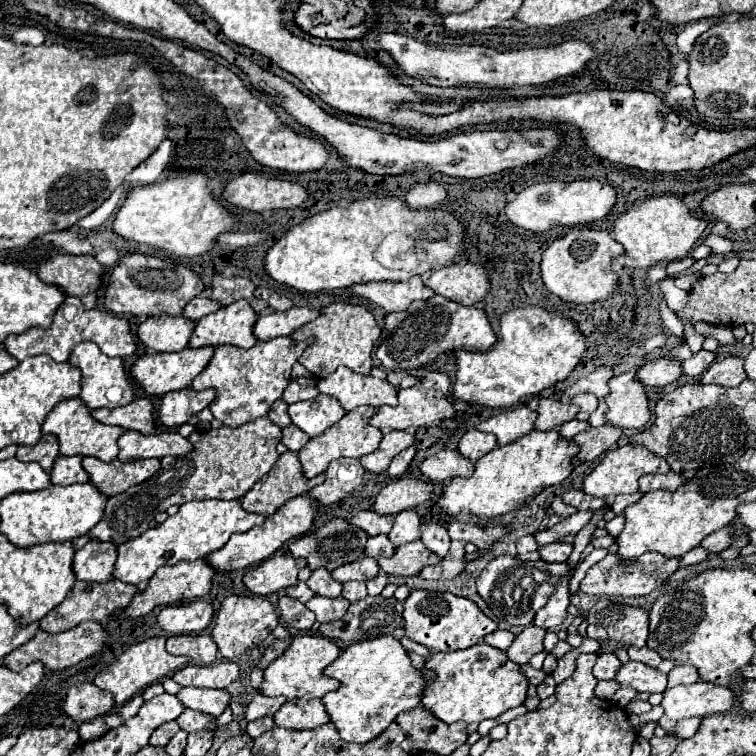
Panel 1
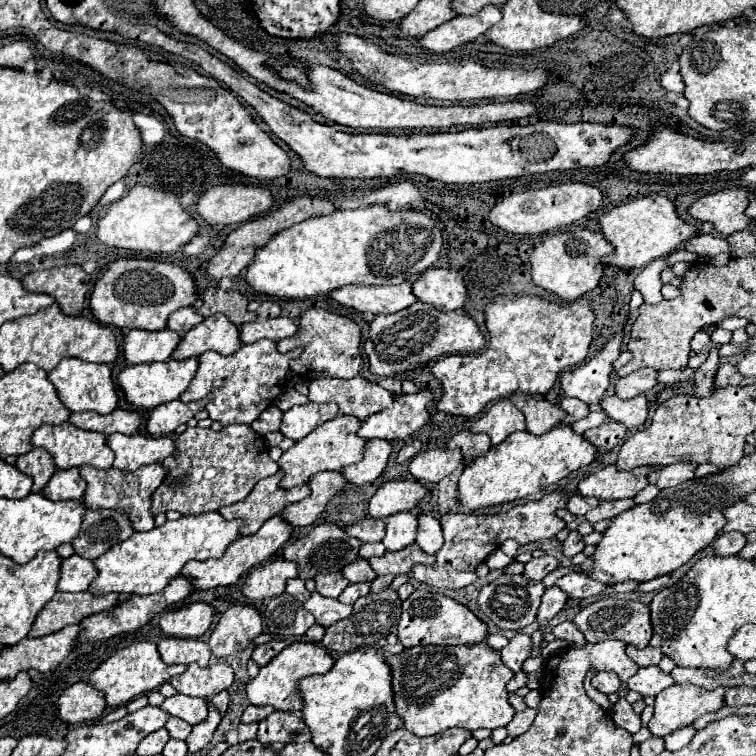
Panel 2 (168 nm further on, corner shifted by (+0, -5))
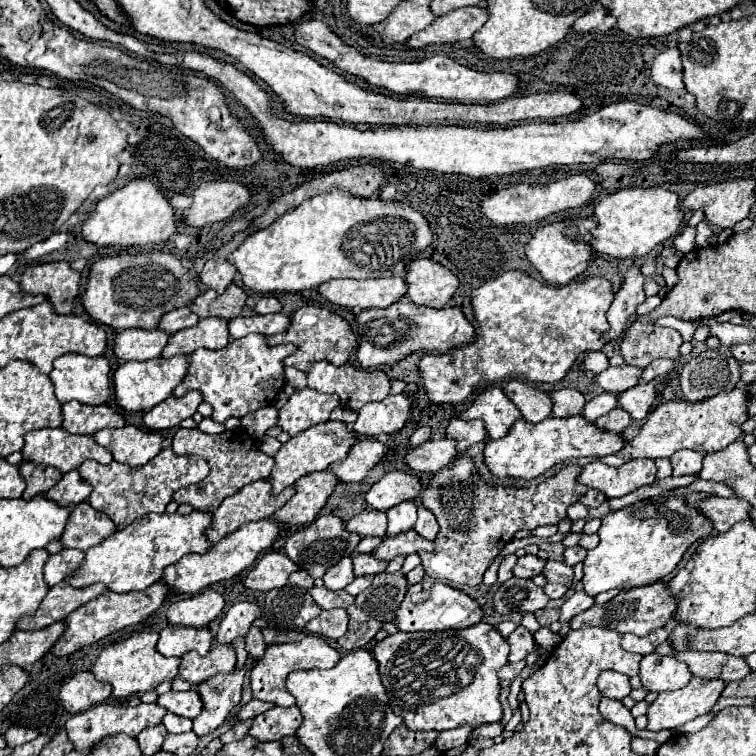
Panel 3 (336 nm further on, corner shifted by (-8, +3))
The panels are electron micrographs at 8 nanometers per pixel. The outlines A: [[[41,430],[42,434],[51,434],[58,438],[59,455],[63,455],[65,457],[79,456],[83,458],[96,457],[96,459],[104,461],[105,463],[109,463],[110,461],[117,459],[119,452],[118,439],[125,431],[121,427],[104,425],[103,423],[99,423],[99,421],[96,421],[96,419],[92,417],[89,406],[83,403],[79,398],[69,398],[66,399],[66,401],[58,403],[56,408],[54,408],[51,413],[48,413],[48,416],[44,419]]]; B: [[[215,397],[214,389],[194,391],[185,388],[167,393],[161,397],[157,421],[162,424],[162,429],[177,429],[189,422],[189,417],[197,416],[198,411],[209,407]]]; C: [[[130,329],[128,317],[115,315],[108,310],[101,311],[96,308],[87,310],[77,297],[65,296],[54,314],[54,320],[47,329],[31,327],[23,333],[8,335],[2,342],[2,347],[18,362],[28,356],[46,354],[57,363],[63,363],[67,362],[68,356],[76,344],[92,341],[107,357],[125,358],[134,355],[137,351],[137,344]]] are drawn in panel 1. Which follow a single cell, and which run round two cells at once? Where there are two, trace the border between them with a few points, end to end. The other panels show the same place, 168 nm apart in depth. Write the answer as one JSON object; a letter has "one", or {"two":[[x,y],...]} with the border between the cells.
{"A":"one","B":"one","C":"one"}

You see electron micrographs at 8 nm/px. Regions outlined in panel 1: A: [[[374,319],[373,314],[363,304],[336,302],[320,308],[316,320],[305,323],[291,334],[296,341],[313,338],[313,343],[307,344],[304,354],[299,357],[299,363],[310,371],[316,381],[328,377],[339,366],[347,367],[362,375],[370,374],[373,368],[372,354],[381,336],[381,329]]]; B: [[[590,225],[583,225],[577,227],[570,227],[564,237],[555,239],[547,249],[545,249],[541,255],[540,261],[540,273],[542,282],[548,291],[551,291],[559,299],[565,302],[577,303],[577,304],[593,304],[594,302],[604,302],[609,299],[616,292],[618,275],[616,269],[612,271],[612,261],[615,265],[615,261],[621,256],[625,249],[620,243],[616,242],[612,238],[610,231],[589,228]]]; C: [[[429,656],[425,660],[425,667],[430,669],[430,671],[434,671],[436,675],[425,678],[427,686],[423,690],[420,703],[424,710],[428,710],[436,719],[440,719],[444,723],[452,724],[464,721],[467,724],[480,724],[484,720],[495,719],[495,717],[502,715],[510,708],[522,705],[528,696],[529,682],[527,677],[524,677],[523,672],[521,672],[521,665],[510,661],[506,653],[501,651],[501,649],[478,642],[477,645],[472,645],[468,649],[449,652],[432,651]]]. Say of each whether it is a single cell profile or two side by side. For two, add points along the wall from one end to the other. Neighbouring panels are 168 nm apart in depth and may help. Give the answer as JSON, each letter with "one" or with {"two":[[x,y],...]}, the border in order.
{"A":"one","B":"one","C":"one"}

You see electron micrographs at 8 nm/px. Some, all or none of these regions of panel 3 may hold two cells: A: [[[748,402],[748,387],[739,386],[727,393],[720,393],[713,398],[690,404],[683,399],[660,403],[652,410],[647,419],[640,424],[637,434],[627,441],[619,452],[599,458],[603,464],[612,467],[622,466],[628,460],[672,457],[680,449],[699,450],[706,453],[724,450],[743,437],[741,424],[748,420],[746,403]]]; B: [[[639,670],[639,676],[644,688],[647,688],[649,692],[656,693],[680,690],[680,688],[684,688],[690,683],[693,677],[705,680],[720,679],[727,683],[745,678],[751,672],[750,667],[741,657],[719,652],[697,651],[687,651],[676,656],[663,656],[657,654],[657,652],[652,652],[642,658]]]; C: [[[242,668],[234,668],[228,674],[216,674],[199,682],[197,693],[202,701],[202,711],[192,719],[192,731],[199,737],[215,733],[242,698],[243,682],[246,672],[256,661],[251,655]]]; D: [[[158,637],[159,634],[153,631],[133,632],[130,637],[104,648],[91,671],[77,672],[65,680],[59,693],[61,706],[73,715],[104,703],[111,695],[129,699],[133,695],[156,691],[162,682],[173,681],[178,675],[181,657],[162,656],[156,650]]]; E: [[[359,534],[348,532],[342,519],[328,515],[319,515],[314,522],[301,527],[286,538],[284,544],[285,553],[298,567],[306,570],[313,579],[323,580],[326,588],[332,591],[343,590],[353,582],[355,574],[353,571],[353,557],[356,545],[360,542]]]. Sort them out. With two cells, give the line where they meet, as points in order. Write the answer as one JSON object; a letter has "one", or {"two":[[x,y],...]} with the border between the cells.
{"A":"one","B":{"two":[[674,657],[682,661],[693,676]]},"C":"one","D":{"two":[[92,671],[97,678],[106,681],[111,686],[112,694]]},"E":{"two":[[351,556],[345,555],[341,557],[322,577]]}}

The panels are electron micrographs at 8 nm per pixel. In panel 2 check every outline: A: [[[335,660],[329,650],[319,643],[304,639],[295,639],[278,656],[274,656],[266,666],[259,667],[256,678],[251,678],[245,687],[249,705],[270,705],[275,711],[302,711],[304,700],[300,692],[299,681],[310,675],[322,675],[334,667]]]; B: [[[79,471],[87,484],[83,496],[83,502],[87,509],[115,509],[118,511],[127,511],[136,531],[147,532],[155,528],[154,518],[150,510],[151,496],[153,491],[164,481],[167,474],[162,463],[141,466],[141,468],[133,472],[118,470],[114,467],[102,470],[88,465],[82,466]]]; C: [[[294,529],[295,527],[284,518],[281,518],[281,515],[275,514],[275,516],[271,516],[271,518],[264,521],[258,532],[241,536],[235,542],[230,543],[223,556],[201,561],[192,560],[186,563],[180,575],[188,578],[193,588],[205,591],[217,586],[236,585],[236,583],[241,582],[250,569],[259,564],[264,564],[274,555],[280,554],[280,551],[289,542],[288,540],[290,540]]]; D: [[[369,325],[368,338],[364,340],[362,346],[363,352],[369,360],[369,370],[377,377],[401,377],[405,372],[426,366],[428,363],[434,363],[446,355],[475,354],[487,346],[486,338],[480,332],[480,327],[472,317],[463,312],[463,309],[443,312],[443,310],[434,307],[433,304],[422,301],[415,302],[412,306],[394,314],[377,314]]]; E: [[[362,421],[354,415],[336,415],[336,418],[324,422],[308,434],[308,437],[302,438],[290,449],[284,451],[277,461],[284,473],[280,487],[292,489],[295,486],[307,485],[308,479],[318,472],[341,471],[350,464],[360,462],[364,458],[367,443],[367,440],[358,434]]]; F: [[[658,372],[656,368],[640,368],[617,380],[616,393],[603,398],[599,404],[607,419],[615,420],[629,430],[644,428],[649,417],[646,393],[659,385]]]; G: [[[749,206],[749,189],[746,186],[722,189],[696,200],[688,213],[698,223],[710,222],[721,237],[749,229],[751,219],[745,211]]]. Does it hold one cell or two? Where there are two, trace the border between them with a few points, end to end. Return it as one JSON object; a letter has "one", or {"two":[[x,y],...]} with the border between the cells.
{"A":"one","B":"one","C":"one","D":"one","E":"one","F":{"two":[[615,394],[623,399],[638,394],[645,395]]},"G":"one"}

